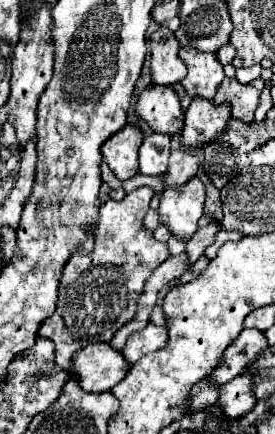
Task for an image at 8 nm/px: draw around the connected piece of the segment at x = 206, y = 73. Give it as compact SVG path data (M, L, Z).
M182 48L180 58L188 66L188 76L182 80L184 92L190 98L200 96L204 100L212 100L218 84L224 80L224 70L216 54L204 54L196 48Z

